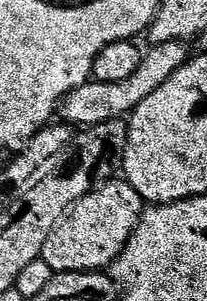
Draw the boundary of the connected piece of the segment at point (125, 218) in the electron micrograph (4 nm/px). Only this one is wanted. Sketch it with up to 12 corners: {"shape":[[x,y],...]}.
{"shape":[[102,181],[47,236],[54,274],[104,271],[147,204]]}

